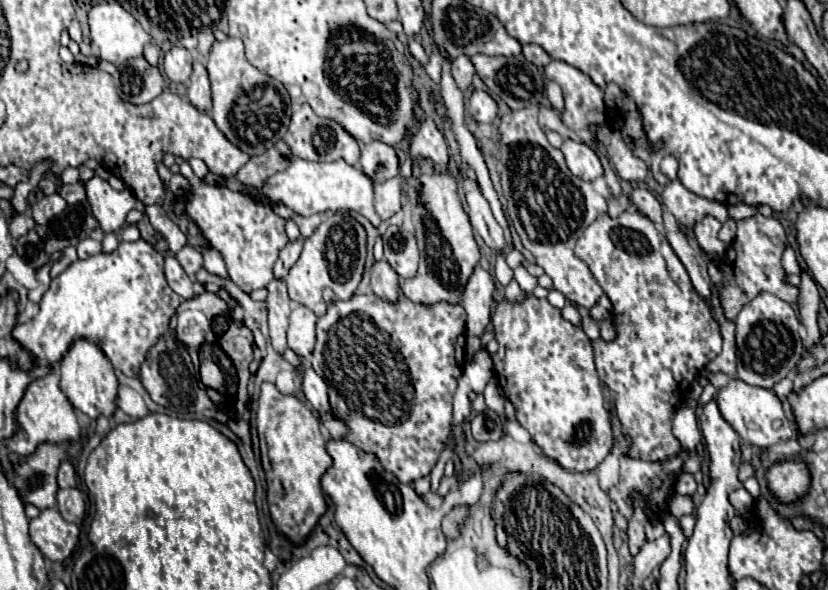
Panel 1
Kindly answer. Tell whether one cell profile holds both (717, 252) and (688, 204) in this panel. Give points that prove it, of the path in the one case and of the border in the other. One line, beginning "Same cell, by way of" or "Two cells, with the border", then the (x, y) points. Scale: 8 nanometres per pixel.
Two cells, with the border (691, 231), (695, 227), (695, 224), (697, 222), (700, 222), (701, 220), (705, 219), (705, 216), (714, 216), (716, 219), (719, 219), (722, 223)

